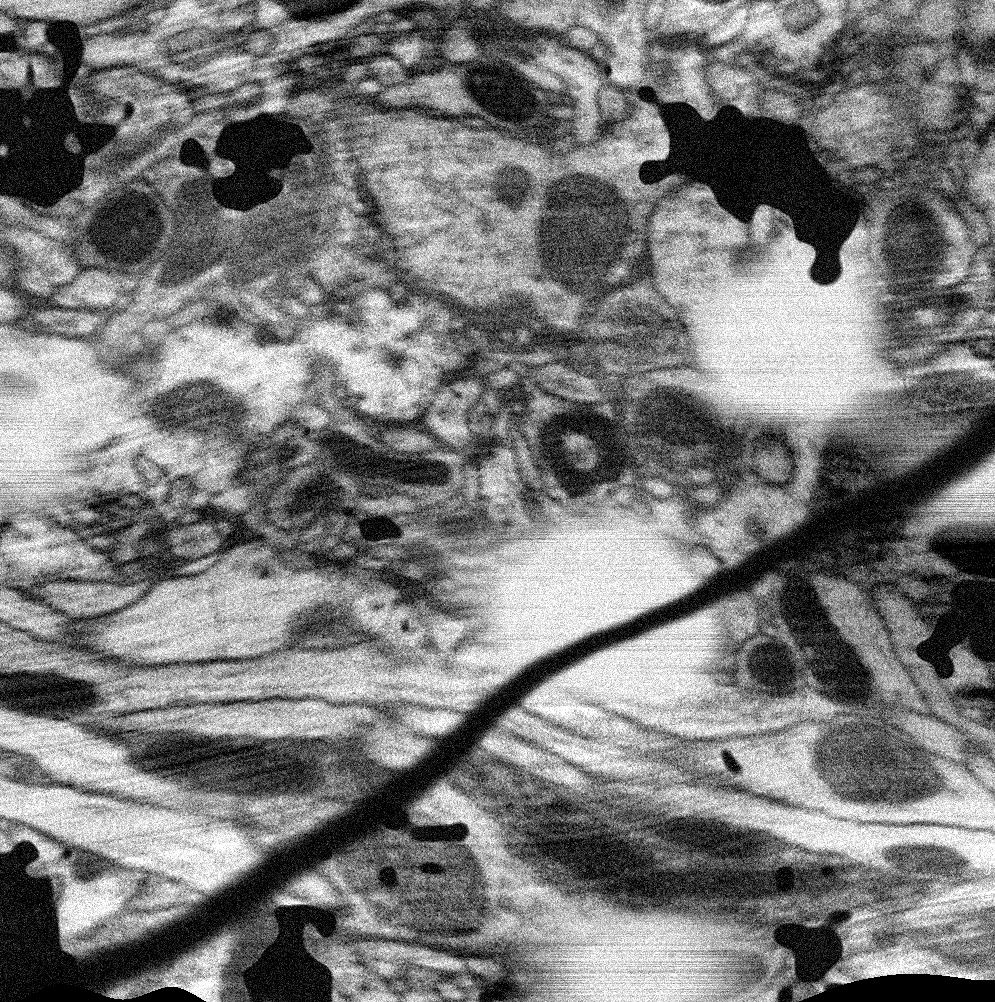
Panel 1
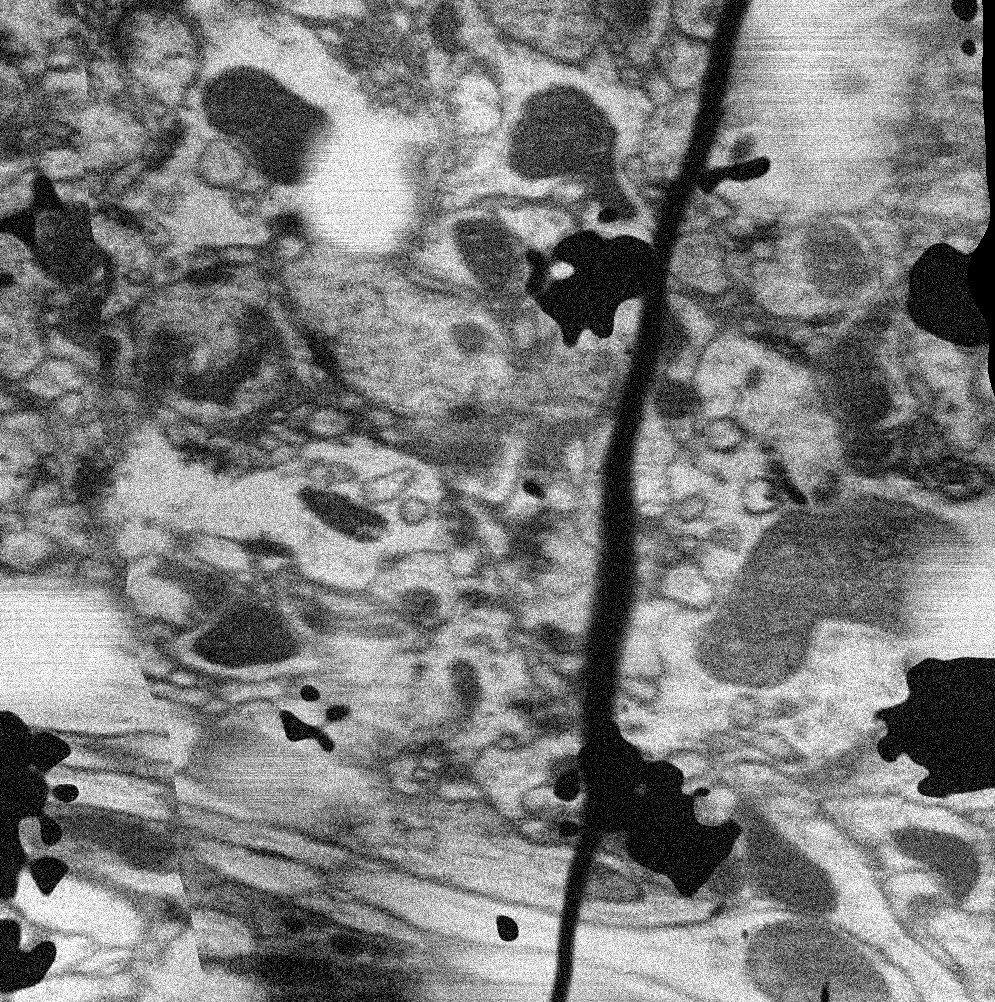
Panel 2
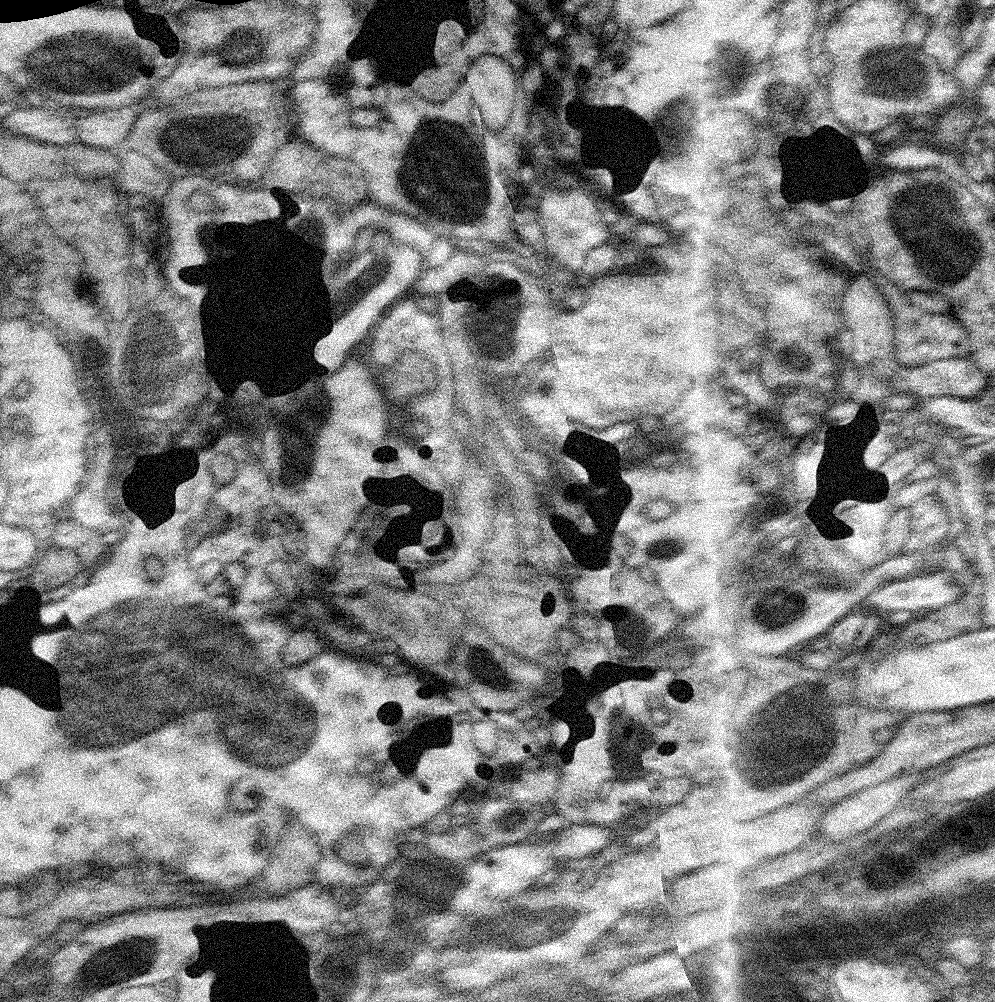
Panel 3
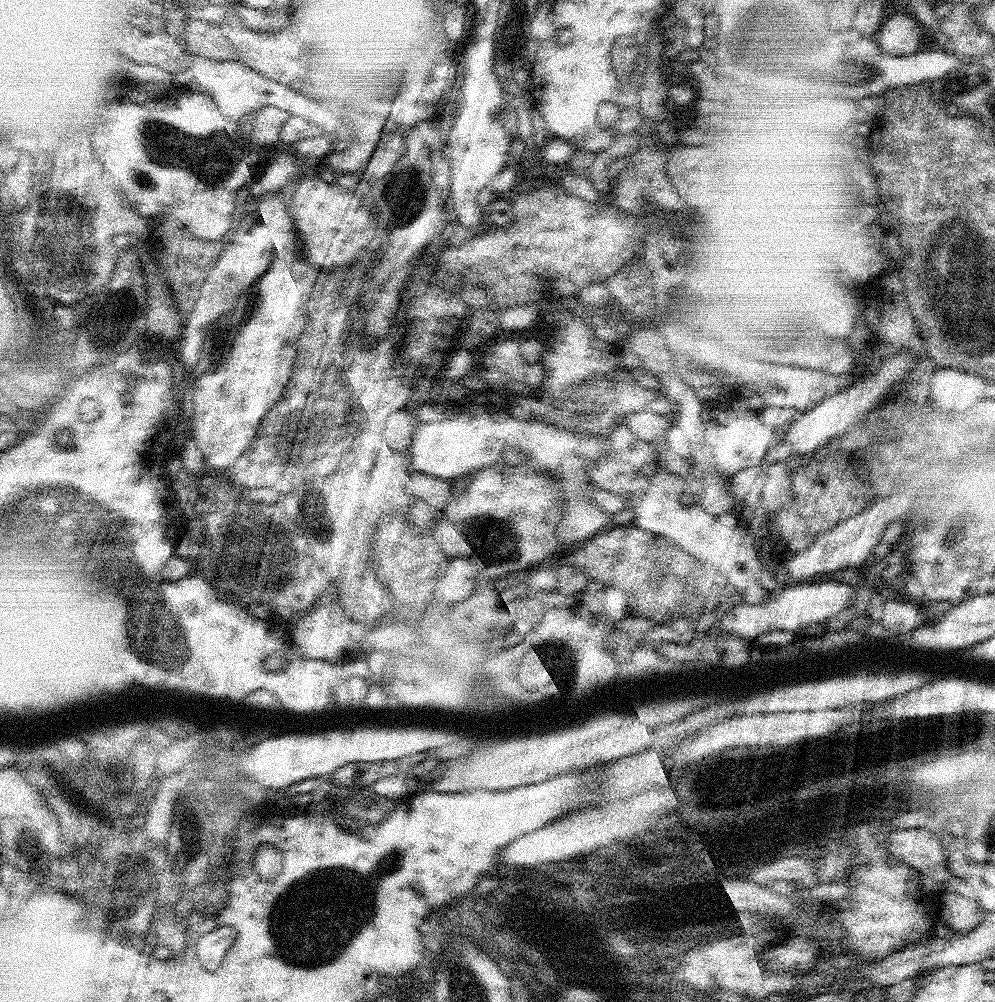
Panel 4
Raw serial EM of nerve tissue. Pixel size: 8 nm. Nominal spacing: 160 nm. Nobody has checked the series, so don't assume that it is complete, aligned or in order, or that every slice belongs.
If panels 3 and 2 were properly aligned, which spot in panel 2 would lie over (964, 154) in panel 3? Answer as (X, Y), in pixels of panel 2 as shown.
(21, 179)

